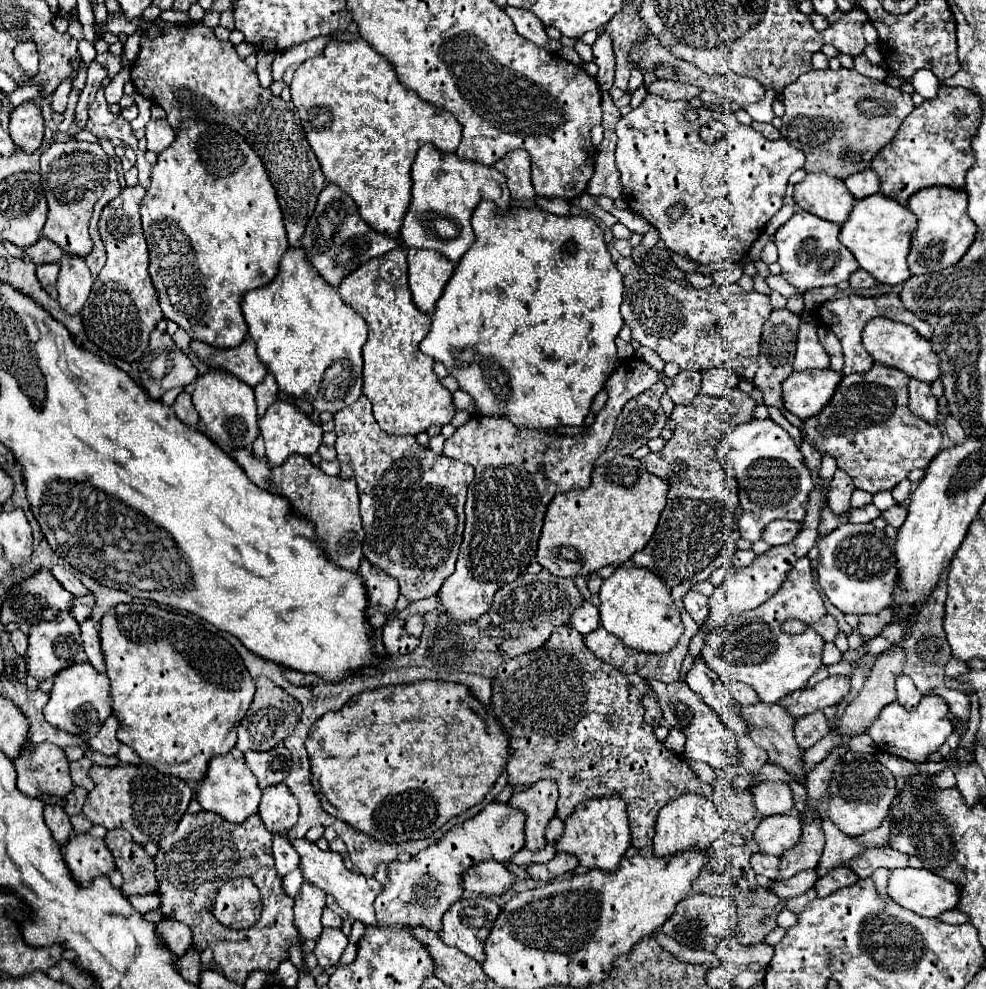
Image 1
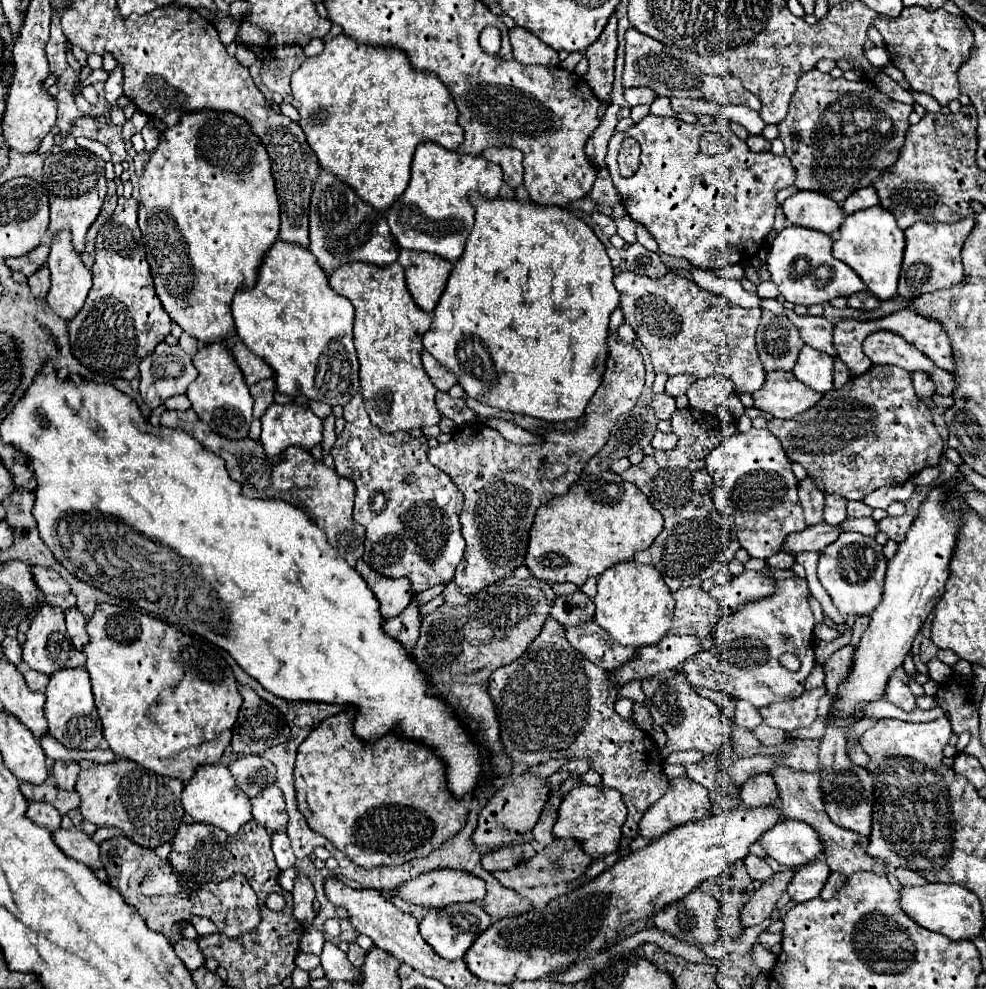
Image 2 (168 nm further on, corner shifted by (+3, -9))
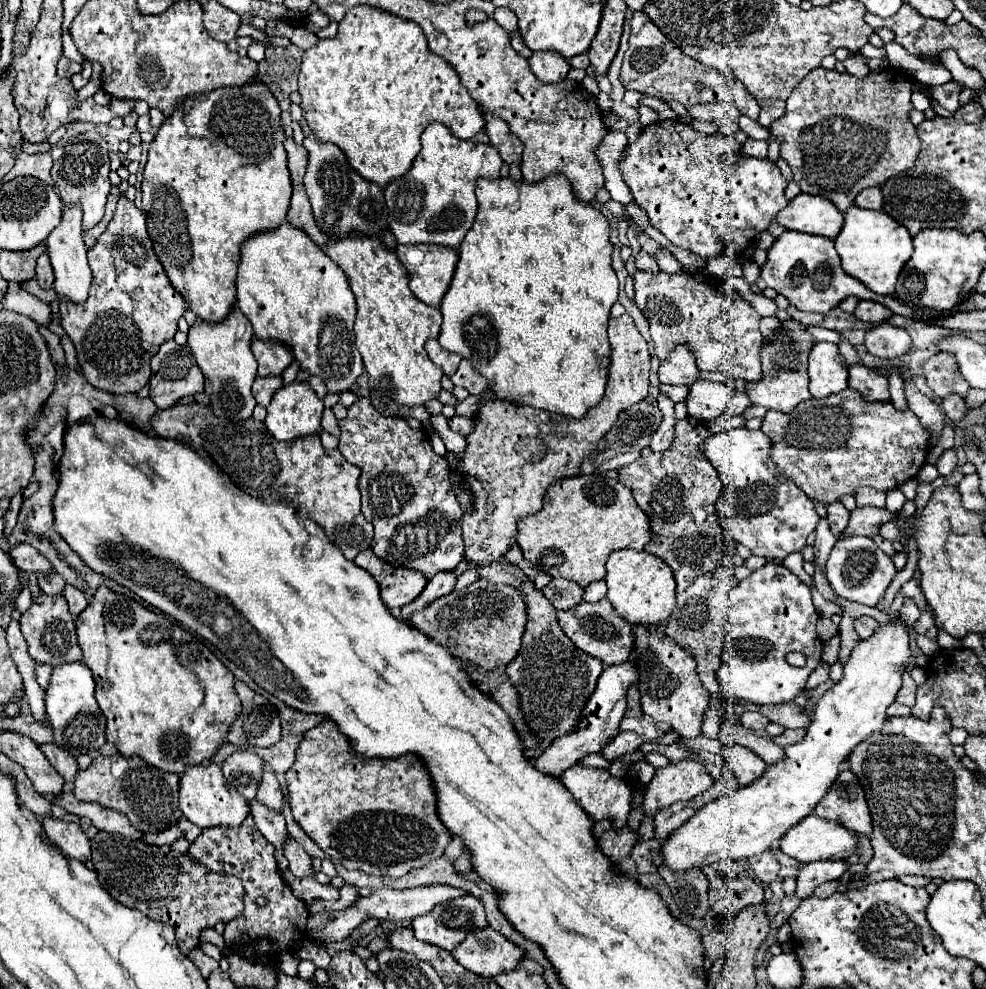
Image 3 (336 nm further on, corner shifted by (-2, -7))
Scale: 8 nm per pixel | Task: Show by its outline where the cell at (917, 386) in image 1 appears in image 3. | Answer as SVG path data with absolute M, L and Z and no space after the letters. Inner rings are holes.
M939 352L931 356L925 364L925 378L929 388L939 396L947 398L951 394L959 394L961 398L967 396L969 384L959 372L959 364L951 352Z

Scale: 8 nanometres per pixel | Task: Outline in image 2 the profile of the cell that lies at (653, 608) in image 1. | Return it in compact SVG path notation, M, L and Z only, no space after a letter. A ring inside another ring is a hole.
M622 562L598 576L598 594L594 598L594 620L604 626L606 634L622 646L652 646L670 634L674 616L674 598L652 566L640 566L636 562Z

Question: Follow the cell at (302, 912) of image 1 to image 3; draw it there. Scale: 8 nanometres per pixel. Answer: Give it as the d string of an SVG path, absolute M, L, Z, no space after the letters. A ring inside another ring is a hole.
M291 836L283 844L283 854L289 860L289 870L293 872L293 876L297 876L297 878L313 876L313 872L311 872L311 858L307 856L307 852Z

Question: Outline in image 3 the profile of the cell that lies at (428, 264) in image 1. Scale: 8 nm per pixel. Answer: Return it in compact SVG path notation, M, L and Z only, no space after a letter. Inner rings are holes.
M399 244L397 256L401 264L409 270L411 292L429 306L439 306L455 272L455 264L459 260L457 250L437 244L417 244L413 248L419 250L417 264L411 264L407 258L407 248Z

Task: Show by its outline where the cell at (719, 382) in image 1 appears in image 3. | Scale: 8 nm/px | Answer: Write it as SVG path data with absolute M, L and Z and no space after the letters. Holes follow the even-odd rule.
M697 380L689 396L685 398L687 414L697 420L713 420L721 416L731 400L731 384L729 382L707 382L707 380Z

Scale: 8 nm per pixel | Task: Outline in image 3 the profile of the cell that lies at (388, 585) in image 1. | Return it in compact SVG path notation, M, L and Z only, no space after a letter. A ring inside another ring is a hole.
M369 548L365 552L359 552L353 560L357 566L365 568L379 584L381 588L381 600L389 610L397 610L409 602L413 602L429 582L421 572L409 570L409 568L393 568L391 564L383 562L375 556L375 552Z

